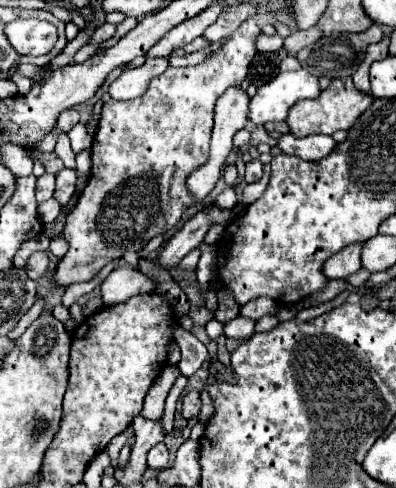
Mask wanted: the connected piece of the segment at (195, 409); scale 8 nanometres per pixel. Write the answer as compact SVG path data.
M190 390L190 392L182 398L182 416L190 420L192 416L198 416L198 414L200 414L200 408L202 408L200 394L198 394L196 390Z

